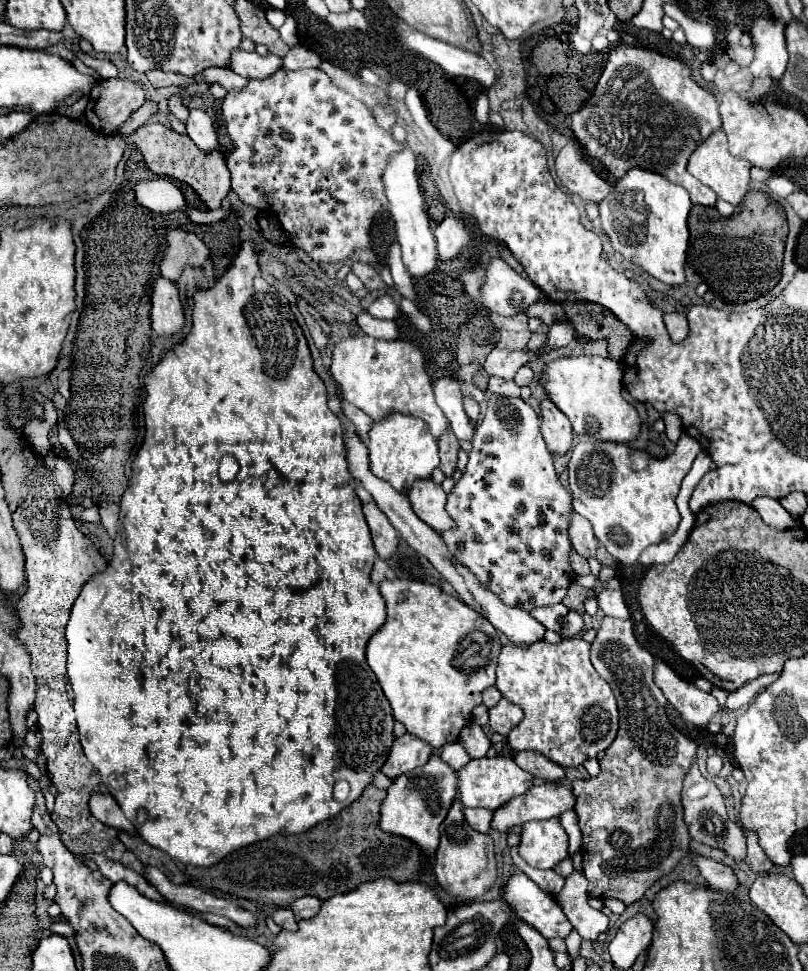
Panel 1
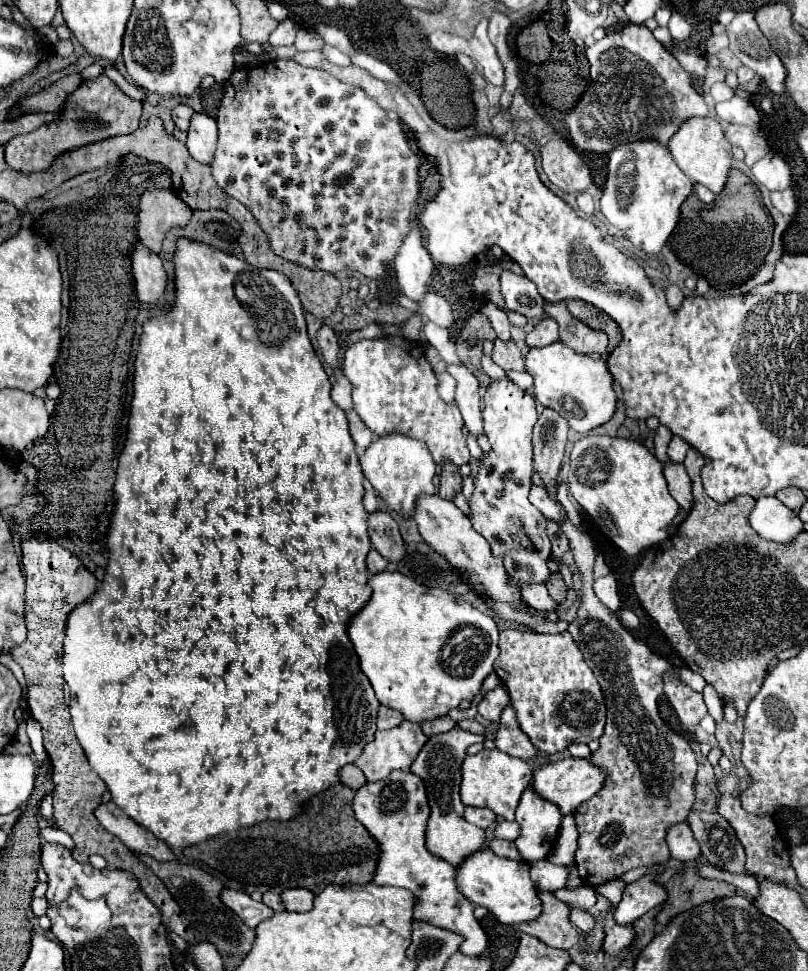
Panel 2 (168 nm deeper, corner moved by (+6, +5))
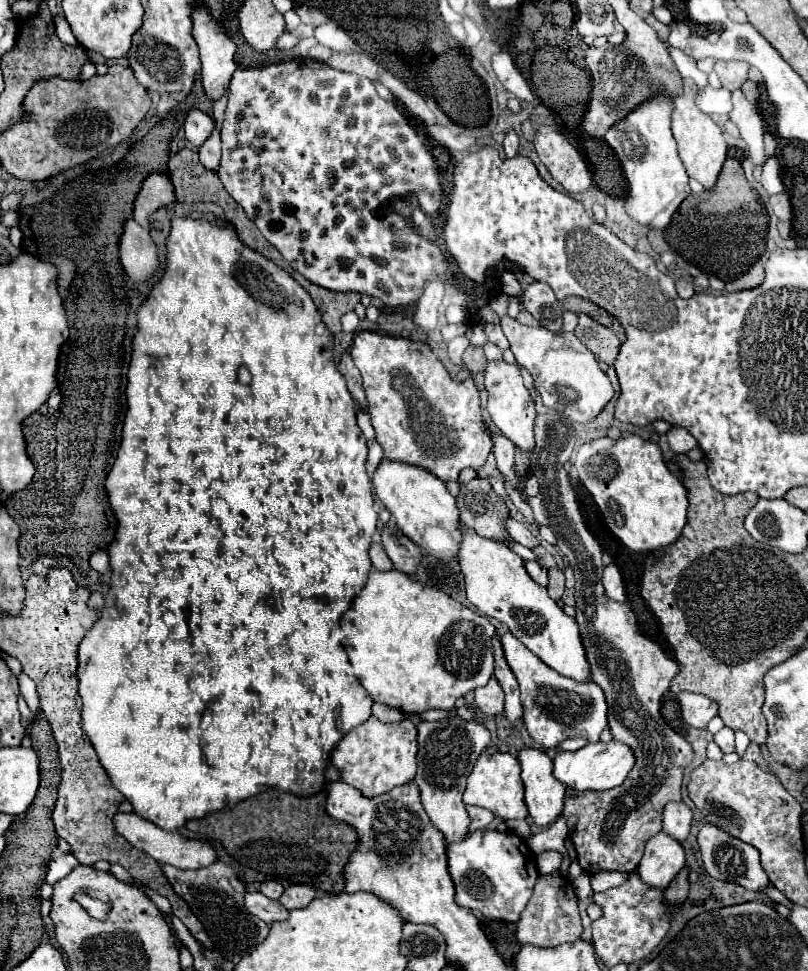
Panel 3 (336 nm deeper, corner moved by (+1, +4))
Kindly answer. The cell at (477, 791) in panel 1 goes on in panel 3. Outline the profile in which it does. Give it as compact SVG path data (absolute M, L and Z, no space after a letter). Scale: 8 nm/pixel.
M483 753L471 775L467 777L467 789L463 793L465 805L477 805L489 809L501 819L525 819L527 807L523 801L523 781L521 781L521 763L511 753Z

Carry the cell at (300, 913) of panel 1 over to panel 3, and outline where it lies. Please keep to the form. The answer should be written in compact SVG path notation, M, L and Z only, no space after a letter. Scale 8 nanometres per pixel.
M293 885L293 887L287 887L285 893L281 895L281 905L287 907L289 911L291 909L303 909L307 907L311 901L315 899L315 889L309 887L309 885Z

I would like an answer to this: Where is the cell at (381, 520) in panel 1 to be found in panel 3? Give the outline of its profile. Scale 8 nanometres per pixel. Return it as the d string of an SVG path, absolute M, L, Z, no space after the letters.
M383 527L381 545L383 545L387 557L393 561L395 569L399 569L407 575L413 575L423 551L409 537L405 537L403 533L399 533L391 527Z

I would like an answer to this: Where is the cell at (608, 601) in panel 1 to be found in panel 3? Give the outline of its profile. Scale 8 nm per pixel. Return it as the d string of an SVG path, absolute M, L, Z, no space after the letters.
M609 565L603 571L603 587L607 597L615 601L625 601L625 584L620 569L617 565Z

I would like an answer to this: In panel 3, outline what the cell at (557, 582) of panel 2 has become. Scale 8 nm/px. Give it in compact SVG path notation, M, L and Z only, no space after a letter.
M553 567L549 569L549 585L547 585L547 591L549 591L549 597L553 597L555 601L559 601L563 597L563 591L565 591L565 575L561 569Z

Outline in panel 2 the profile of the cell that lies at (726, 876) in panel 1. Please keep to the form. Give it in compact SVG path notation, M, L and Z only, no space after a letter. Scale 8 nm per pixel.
M678 822L676 826L668 828L666 842L670 848L670 856L680 862L694 862L696 856L700 856L700 846L694 840L694 834L688 826L688 822Z

